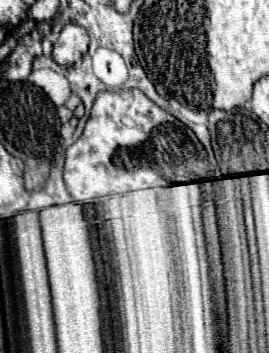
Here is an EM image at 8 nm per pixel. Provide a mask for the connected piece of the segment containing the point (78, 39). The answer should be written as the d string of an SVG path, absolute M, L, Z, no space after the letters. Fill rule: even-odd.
M66 25L54 43L52 57L58 65L74 65L88 51L88 31L80 25Z

